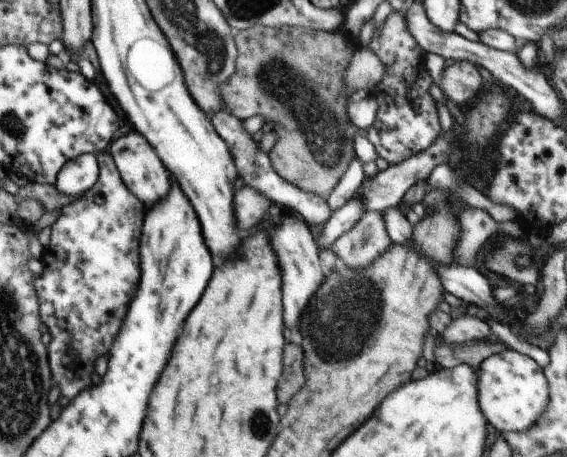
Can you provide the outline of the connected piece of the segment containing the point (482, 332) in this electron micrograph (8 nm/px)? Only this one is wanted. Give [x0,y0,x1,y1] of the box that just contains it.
[440,314,490,345]

